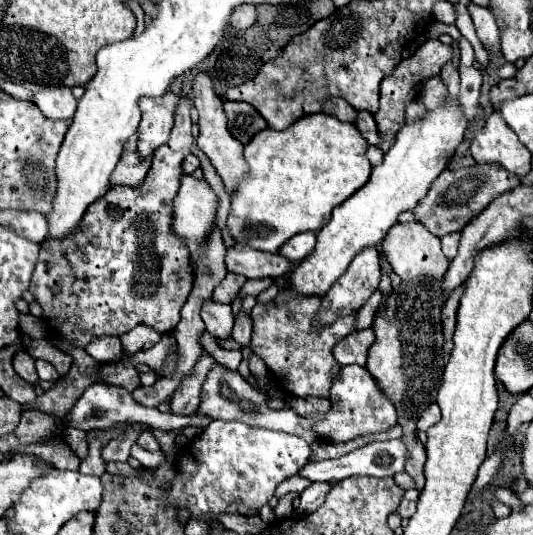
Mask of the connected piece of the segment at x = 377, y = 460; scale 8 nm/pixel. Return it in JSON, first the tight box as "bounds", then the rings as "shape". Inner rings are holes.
{"bounds":[298,440,406,482],"shape":[[[388,440],[388,442],[372,442],[364,448],[358,448],[342,458],[336,460],[316,460],[306,464],[298,474],[310,482],[338,482],[356,474],[362,476],[376,476],[376,478],[384,478],[384,476],[394,476],[396,472],[404,470],[404,460],[406,460],[406,446],[400,440]]]}

